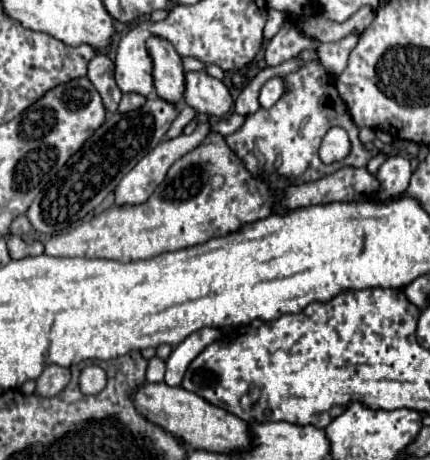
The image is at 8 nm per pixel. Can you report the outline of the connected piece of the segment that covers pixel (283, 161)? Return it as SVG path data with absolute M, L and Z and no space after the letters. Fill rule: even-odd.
M301 51L299 57L303 59L303 65L283 77L285 93L281 95L281 99L271 109L259 109L253 115L247 115L243 127L233 135L225 137L227 145L245 161L249 171L255 171L259 175L277 173L295 183L321 179L323 175L335 173L339 167L345 165L365 167L377 151L365 151L361 141L357 139L357 125L347 113L347 105L339 97L337 87L325 71L317 51ZM337 125L341 125L349 133L351 153L339 163L325 165L323 161L319 161L317 149L325 133Z

